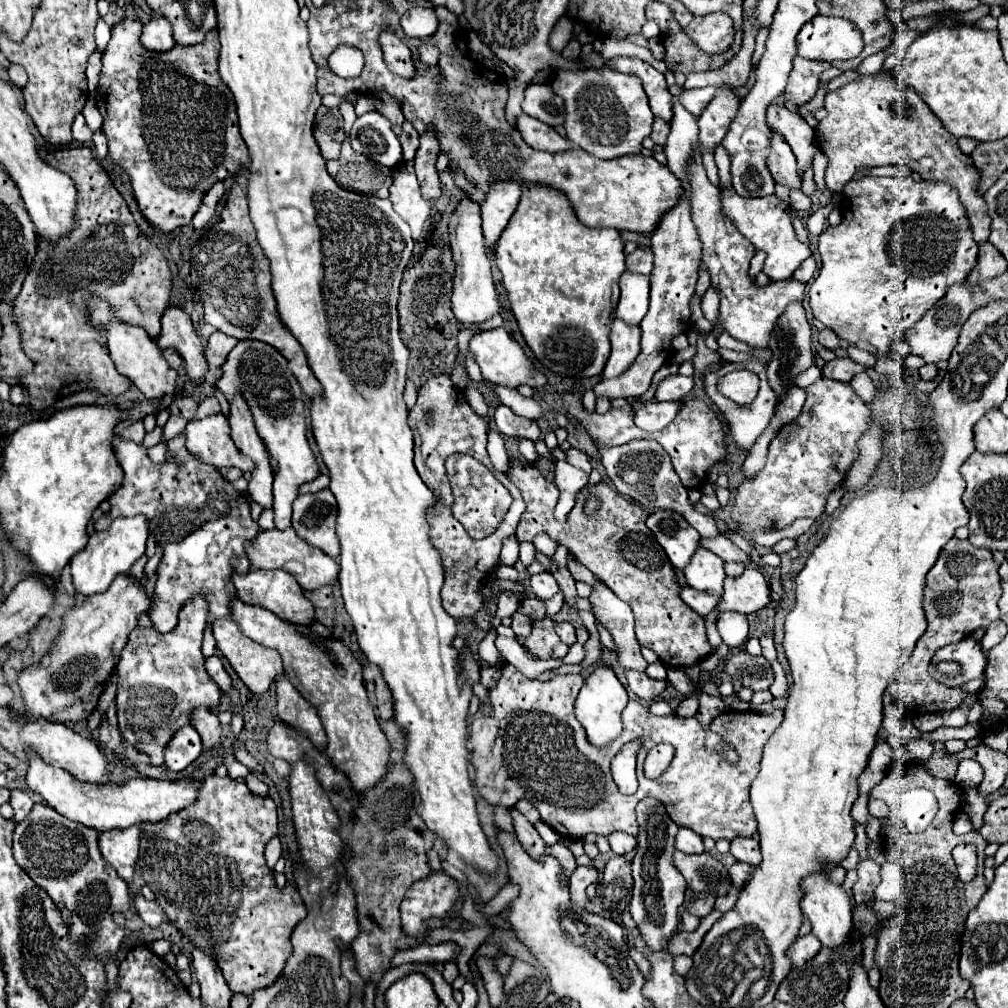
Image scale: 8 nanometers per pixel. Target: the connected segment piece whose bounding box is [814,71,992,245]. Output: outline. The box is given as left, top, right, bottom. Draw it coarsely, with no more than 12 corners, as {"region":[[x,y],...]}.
{"region":[[880,71],[826,95],[826,185],[906,165],[954,185],[974,241],[980,173],[912,87]]}

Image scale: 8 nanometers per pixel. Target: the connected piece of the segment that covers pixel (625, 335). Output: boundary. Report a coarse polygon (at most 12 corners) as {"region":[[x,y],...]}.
{"region":[[614,319],[612,353],[602,371],[614,379],[640,355],[640,329]]}

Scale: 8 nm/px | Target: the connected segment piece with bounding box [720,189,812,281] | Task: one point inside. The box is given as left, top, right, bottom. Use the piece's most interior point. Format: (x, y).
(762, 220)

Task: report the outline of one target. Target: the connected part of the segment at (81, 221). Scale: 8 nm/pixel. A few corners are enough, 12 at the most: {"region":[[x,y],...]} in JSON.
{"region":[[88,147],[46,155],[78,189],[76,231],[38,243],[16,297],[40,411],[120,395],[84,303],[152,339],[172,271]]}

